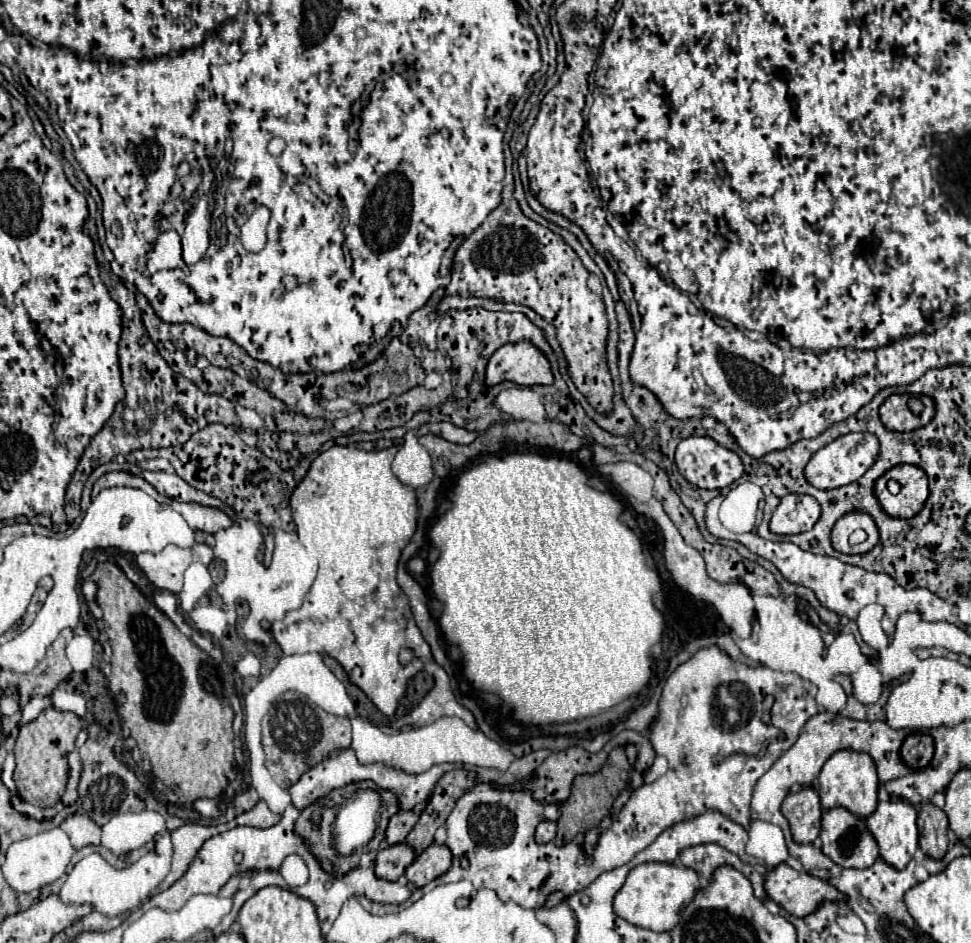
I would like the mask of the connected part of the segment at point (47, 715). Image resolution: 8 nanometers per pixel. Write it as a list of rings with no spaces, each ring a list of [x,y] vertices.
[[[53,706],[43,710],[37,720],[21,726],[15,742],[15,774],[17,792],[25,802],[37,806],[53,806],[61,800],[67,784],[67,754],[75,748],[75,738],[81,730],[81,718],[73,712],[61,712]]]

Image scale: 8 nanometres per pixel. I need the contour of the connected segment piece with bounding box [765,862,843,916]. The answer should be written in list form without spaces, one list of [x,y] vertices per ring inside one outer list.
[[[785,862],[765,874],[765,892],[793,916],[807,916],[821,900],[843,898],[843,894],[829,882],[805,870],[799,872]]]

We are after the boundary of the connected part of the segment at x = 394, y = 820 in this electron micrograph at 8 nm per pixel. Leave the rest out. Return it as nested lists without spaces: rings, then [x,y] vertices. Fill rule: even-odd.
[[[399,810],[395,816],[391,816],[389,826],[387,826],[387,844],[393,846],[399,842],[405,842],[407,834],[411,832],[417,820],[419,816],[413,810]]]

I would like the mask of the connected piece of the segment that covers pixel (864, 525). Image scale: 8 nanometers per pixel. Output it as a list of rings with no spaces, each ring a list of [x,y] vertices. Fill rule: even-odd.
[[[849,512],[837,520],[831,540],[833,540],[833,548],[843,554],[863,554],[863,552],[869,552],[879,542],[879,530],[877,530],[875,520],[867,512]],[[857,528],[867,532],[867,540],[863,544],[849,546],[847,538]]]

